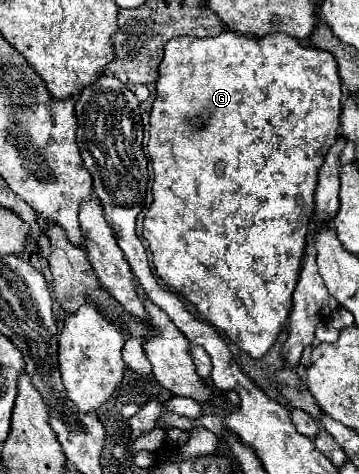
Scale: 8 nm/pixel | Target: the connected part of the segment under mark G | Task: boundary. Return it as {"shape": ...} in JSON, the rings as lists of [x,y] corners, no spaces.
{"shape":[[[224,31],[218,37],[176,37],[166,43],[164,59],[158,67],[160,77],[156,81],[156,101],[150,113],[150,141],[148,153],[154,167],[154,183],[152,183],[152,207],[144,217],[144,239],[148,249],[152,251],[152,263],[162,277],[162,281],[174,291],[182,293],[198,313],[208,319],[216,329],[222,329],[226,337],[236,343],[240,349],[250,353],[254,359],[266,355],[266,351],[274,345],[282,325],[288,319],[292,309],[292,291],[298,281],[308,223],[314,213],[314,189],[318,183],[318,169],[324,163],[326,141],[330,147],[336,143],[340,113],[342,113],[342,81],[338,75],[338,63],[332,53],[304,47],[298,39],[292,39],[286,33],[270,33],[262,39],[238,35],[234,31]]]}

